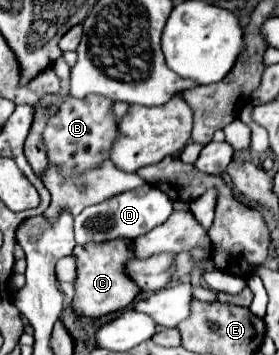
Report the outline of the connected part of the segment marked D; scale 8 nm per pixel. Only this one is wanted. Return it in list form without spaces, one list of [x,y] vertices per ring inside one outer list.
[[[140,186],[136,190],[128,190],[124,194],[118,194],[116,198],[108,198],[100,204],[84,208],[76,220],[74,220],[74,232],[76,232],[76,242],[78,244],[88,244],[88,242],[108,242],[116,238],[124,240],[134,240],[142,236],[144,232],[150,232],[156,224],[162,224],[168,220],[168,216],[174,212],[172,200],[156,190],[156,186]]]

